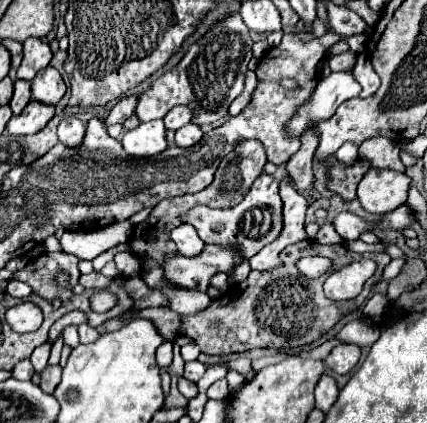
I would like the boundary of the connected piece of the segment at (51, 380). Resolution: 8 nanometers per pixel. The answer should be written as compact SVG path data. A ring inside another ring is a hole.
M55 365L55 367L45 367L43 371L39 371L39 377L41 377L41 381L39 381L41 391L53 393L55 387L59 385L59 381L61 381L61 367L59 367L59 365Z

